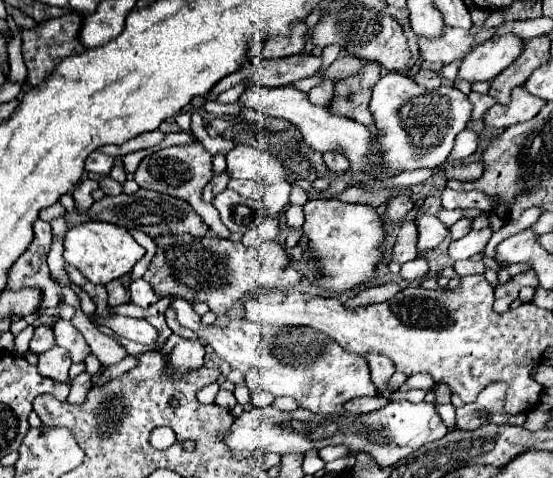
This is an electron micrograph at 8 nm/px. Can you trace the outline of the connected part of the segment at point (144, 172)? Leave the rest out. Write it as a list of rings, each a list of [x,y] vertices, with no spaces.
[[[193,143],[193,145],[183,145],[183,147],[169,147],[169,149],[161,149],[153,155],[147,155],[137,171],[135,171],[135,181],[139,187],[145,189],[153,189],[153,191],[161,191],[179,199],[185,199],[195,211],[197,215],[223,239],[229,239],[229,229],[221,223],[219,213],[213,205],[207,205],[201,201],[201,191],[207,185],[207,181],[213,175],[213,167],[211,167],[211,155],[209,151],[201,145],[201,143]]]

